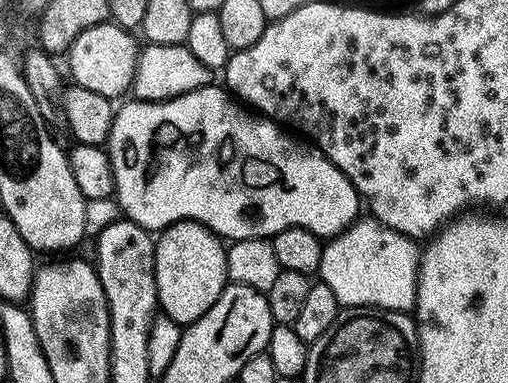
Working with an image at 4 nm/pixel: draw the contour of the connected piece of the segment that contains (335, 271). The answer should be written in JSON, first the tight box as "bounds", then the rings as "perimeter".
{"bounds":[320,217,417,311],"perimeter":[[[362,217],[342,234],[324,243],[320,281],[335,292],[335,300],[345,308],[372,306],[379,310],[412,311],[417,305],[417,246],[414,239],[387,228],[376,218]]]}

